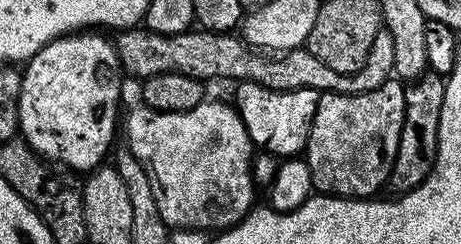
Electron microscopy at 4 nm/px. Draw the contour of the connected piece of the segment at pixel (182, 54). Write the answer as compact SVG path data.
M146 27L122 30L114 38L119 52L119 64L124 74L132 73L138 79L146 79L162 73L184 73L200 83L208 83L214 77L228 77L231 83L252 81L270 89L316 89L318 93L368 93L381 87L392 76L393 43L391 35L380 31L373 39L369 59L357 71L342 73L333 71L329 63L321 63L305 47L286 50L282 55L268 55L264 50L247 44L242 36L231 33L210 33L208 29L186 33L152 33Z

